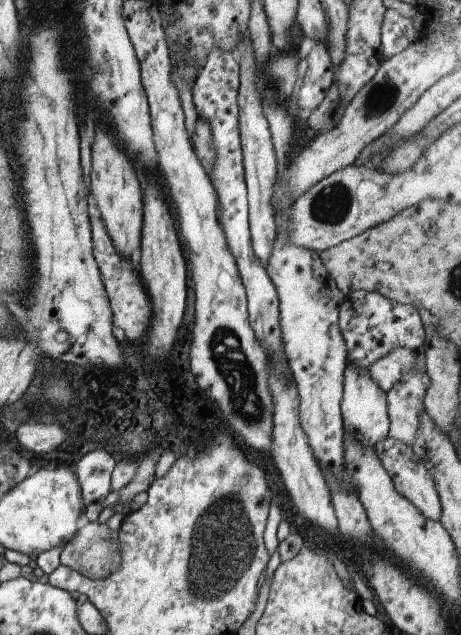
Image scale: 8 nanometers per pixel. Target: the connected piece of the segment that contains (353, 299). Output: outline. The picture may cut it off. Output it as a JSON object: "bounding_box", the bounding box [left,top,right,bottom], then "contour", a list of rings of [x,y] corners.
{"bounding_box":[339,292,426,371],"contour":[[[349,292],[342,296],[339,305],[339,330],[347,349],[348,364],[358,371],[366,371],[380,358],[393,349],[403,347],[414,351],[424,348],[426,344],[425,327],[419,311],[413,304],[401,304],[376,292]]]}

